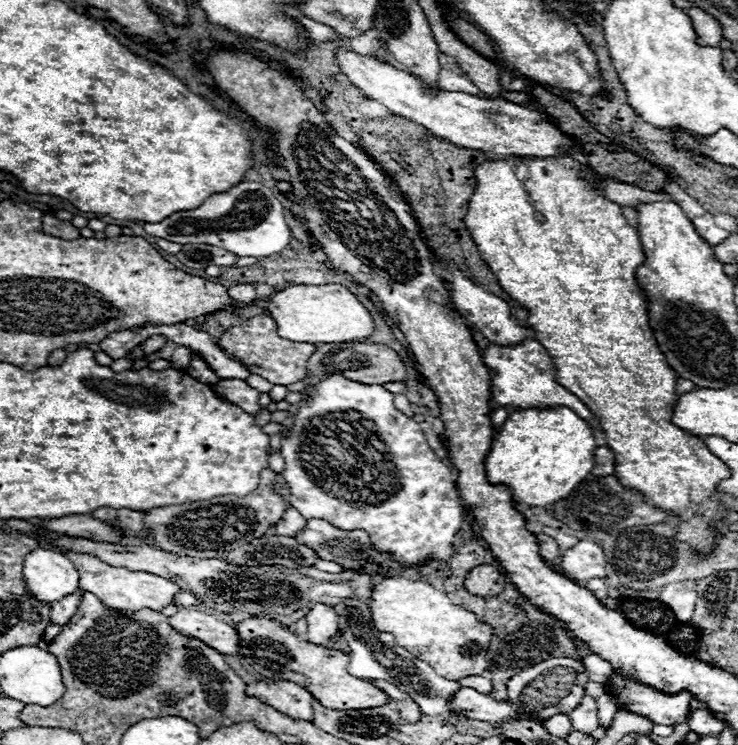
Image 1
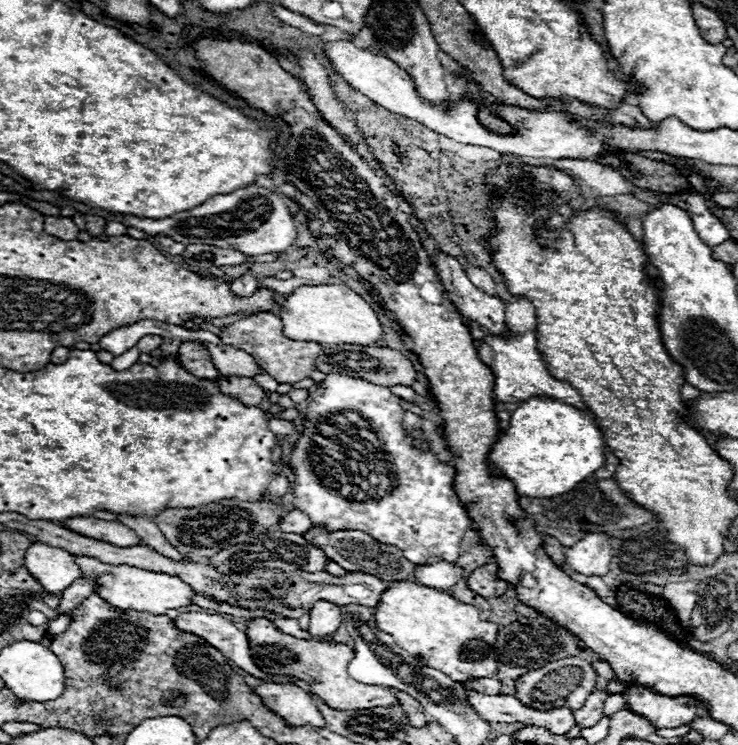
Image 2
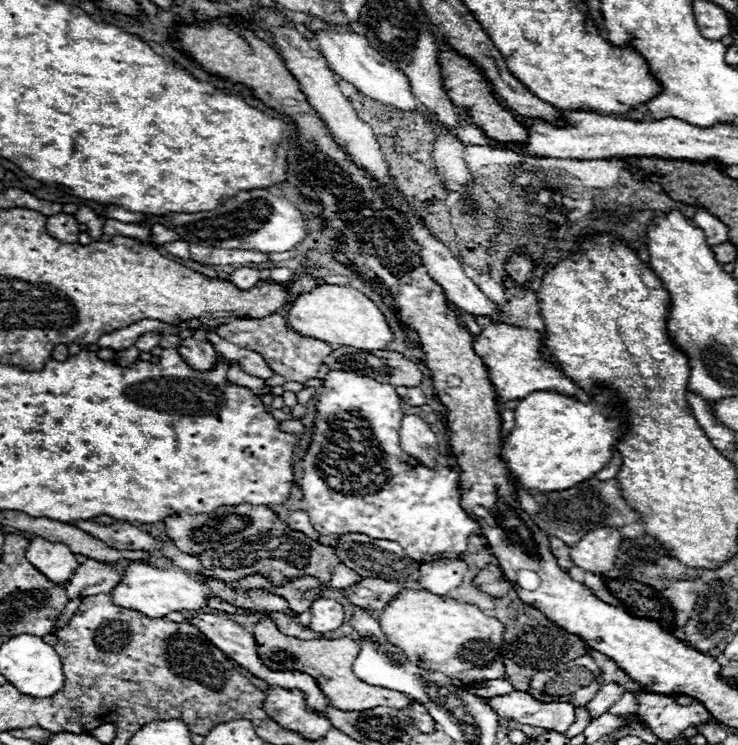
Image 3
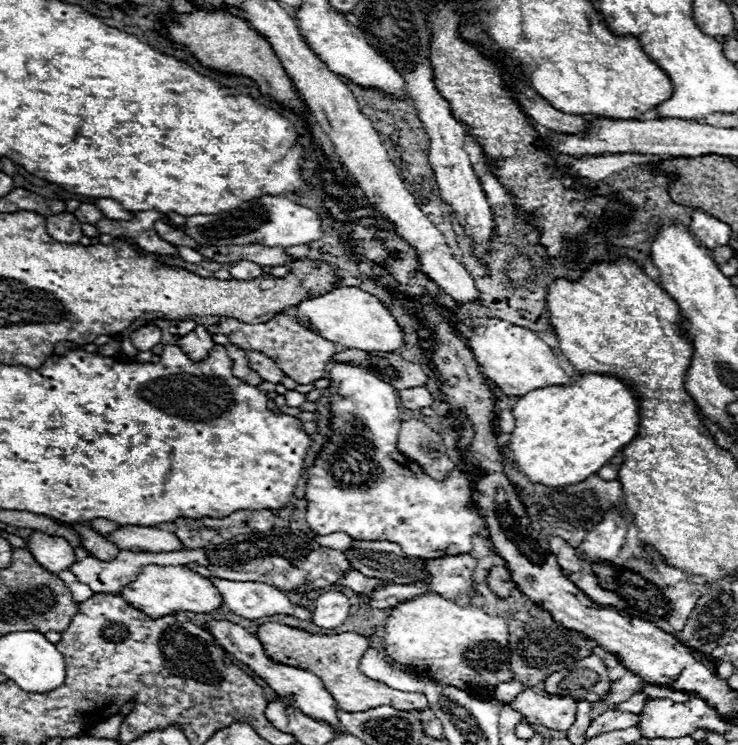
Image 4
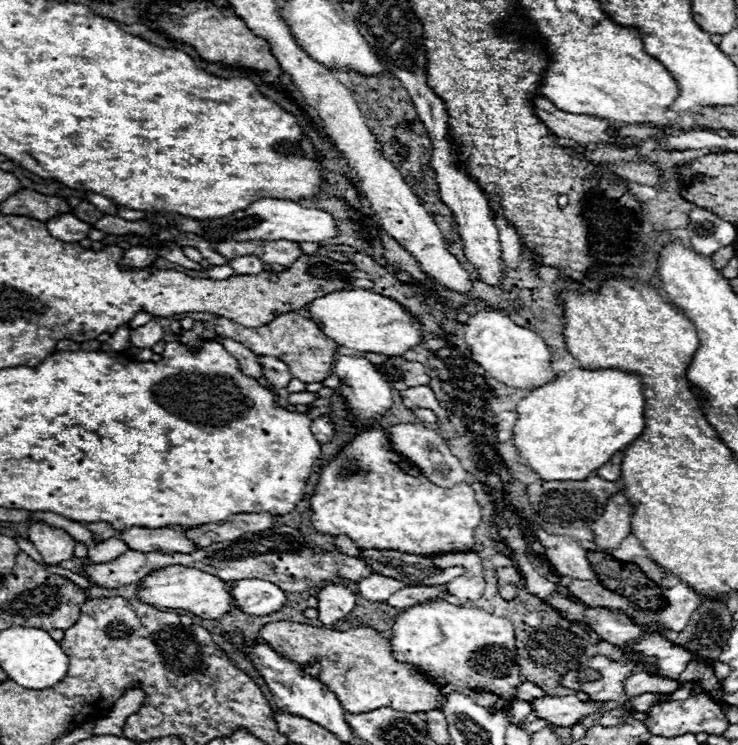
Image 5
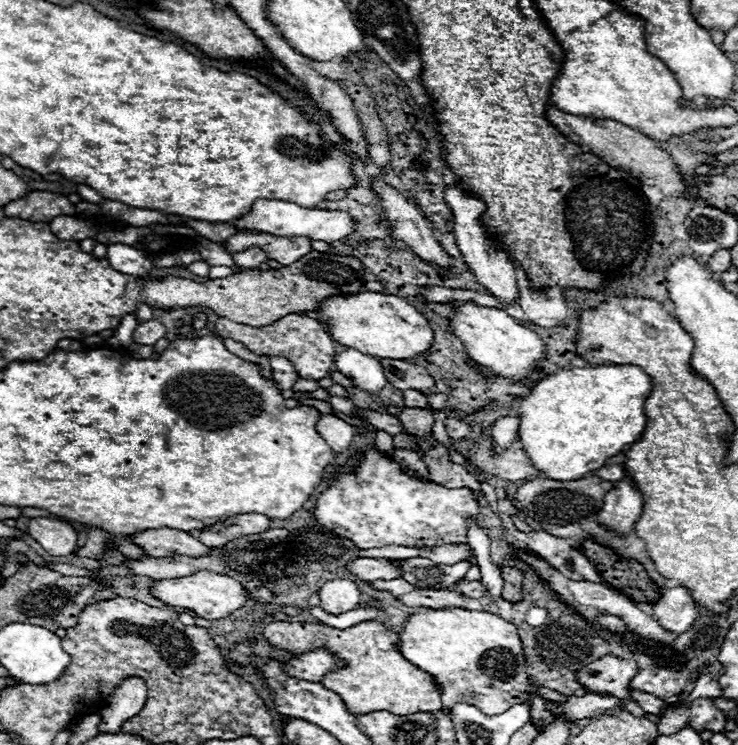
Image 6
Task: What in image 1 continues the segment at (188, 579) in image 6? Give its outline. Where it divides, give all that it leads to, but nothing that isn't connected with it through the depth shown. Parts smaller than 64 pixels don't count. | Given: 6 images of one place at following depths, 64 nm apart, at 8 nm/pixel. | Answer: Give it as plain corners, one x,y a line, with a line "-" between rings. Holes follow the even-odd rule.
66,552
66,558
74,562
78,574
80,574
80,588
84,592
92,592
100,598
102,604
114,610
162,610
166,604
172,604
172,596
182,592
174,582
164,580
150,572
134,572
122,566
110,566
102,562
100,558
94,558
92,554
78,554
78,552

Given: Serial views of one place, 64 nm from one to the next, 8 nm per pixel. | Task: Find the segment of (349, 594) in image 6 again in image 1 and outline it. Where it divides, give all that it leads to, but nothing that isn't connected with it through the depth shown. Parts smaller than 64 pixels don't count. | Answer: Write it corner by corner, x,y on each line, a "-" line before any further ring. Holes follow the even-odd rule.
316,604
308,612
306,620
308,620
306,640
310,640
316,646
328,646
330,638
338,632
338,614
334,612
332,606

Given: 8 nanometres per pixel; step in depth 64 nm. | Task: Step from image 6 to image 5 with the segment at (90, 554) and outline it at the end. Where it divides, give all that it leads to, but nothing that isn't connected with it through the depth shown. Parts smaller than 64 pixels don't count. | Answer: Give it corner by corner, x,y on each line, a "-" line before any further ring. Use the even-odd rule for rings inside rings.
96,522
96,524
88,524
88,528
90,528
92,534
96,536
96,540
108,540
108,538
112,538
112,536
118,534
118,532
116,532
112,526
108,526
106,522
104,522
104,524
100,524
100,522

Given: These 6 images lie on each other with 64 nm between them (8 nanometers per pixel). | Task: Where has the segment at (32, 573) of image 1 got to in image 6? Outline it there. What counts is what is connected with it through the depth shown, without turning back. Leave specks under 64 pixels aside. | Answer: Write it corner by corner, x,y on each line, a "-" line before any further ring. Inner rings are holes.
30,518
26,532
52,558
70,556
76,550
78,534
66,522
60,522
54,518

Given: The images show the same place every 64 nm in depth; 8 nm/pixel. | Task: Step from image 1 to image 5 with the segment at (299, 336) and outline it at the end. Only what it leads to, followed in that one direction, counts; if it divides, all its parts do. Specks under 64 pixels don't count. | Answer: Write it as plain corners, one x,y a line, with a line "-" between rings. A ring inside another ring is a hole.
358,288
358,290
332,292
332,294
326,294
314,302
310,302
306,306
306,310
310,312
312,322
318,324
318,328
322,328
322,332
328,338
332,338
340,346
348,346
356,352
402,356
406,350
410,350
412,346
416,346
422,340
420,328
408,320
408,314
404,314
404,310
396,302
392,302
372,290

